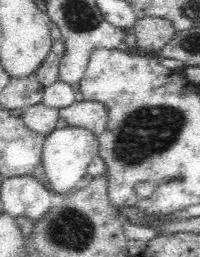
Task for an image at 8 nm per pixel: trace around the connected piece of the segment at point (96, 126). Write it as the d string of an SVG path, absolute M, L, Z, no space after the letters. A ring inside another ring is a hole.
M95 101L72 102L59 110L59 117L72 127L84 127L94 135L101 134L107 125L107 109L104 104Z

